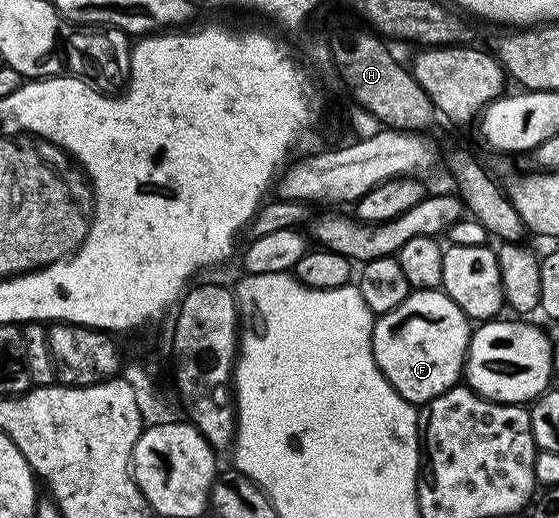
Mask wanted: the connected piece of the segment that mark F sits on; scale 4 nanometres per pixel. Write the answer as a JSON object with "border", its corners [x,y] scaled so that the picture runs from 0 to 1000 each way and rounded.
{"border":[[[791,556],[744,558],[707,600],[671,612],[664,668],[692,737],[725,772],[757,786],[823,741],[844,641],[844,622]]]}

